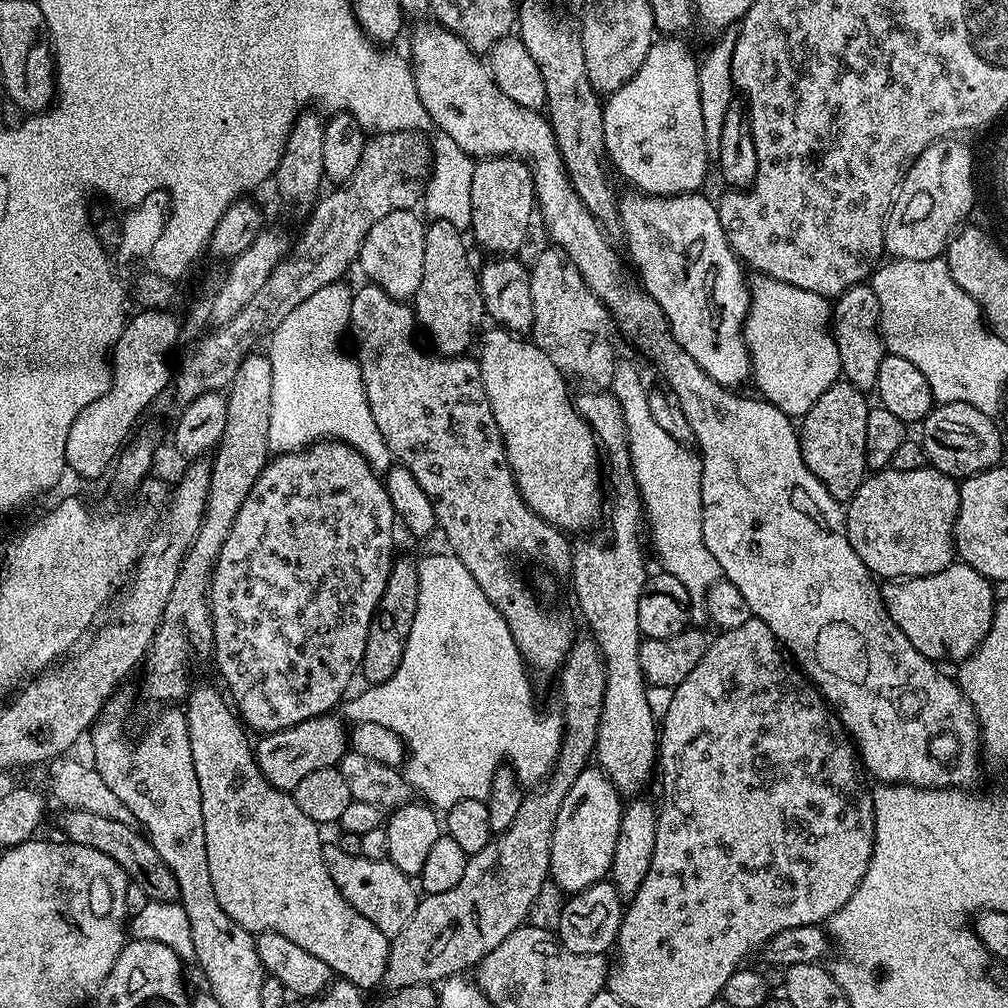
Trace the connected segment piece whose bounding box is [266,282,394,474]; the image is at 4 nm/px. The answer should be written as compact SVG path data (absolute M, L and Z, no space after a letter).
M337 282L330 286L322 286L322 290L318 290L318 294L310 294L310 298L306 298L306 302L302 302L298 318L290 318L286 322L282 322L282 326L278 326L278 330L274 330L270 339L267 341L266 355L270 362L270 370L272 371L272 389L270 390L270 434L268 435L268 446L273 453L283 454L285 452L298 452L307 449L308 445L315 444L322 440L338 440L356 449L364 461L368 463L372 469L378 474L387 473L388 469L393 467L392 452L386 446L386 442L382 438L382 430L378 430L378 426L374 426L374 414L370 414L370 402L366 402L366 390L362 386L362 370L356 365L355 359L351 355L348 356L340 349L340 339L345 339L346 329L348 328L348 319L350 318L350 302L352 301L353 289L347 288L347 283Z

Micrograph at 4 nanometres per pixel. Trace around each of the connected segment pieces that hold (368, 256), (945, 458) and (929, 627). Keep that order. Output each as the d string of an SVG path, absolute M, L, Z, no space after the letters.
M411 208L394 210L394 214L386 214L379 222L370 226L370 234L362 242L362 250L358 268L365 272L367 279L377 284L390 298L411 301L415 297L418 286L422 283L422 258L426 251L424 242L425 221L416 217Z
M966 402L937 403L919 425L918 439L925 461L942 474L959 482L968 476L995 468L1004 456L1004 440L993 417Z
M954 562L946 570L938 570L933 576L910 576L903 580L889 580L881 587L880 593L884 599L890 618L910 638L914 650L918 650L927 660L953 660L959 662L967 658L986 638L990 630L990 622L994 618L994 610L998 596L992 593L993 581L988 580L978 570L963 562Z

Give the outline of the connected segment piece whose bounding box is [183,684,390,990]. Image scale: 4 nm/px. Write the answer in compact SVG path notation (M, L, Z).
M200 684L197 688L195 685L186 697L188 708L185 707L183 713L190 734L190 758L194 758L194 774L198 774L198 790L202 790L202 822L206 830L206 866L210 870L210 886L214 890L214 898L218 902L218 906L222 906L222 910L226 910L226 914L230 918L234 918L234 922L238 922L238 926L242 926L250 933L277 932L282 934L282 938L290 938L290 942L302 946L302 950L306 950L306 954L314 954L314 958L322 958L322 962L326 962L326 966L330 966L339 979L346 980L361 990L369 990L368 988L374 987L375 984L379 985L386 974L389 936L382 934L382 930L378 930L378 926L374 926L374 922L370 922L370 918L358 914L358 910L354 910L354 906L350 906L350 902L346 902L346 898L342 898L338 886L334 886L334 878L330 878L330 874L326 870L325 841L320 840L321 825L315 824L313 820L306 818L306 814L302 814L302 810L298 810L298 802L292 797L291 792L278 790L264 777L256 761L253 741L251 739L248 741L249 733L246 731L245 725L234 711L233 705L226 699L225 693L219 687L217 688L212 684Z

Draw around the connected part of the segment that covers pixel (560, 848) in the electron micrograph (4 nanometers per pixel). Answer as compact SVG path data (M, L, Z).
M599 767L584 768L582 774L574 778L574 786L570 786L566 798L562 798L562 810L558 810L548 867L549 877L564 893L586 890L611 873L621 811L622 793Z

